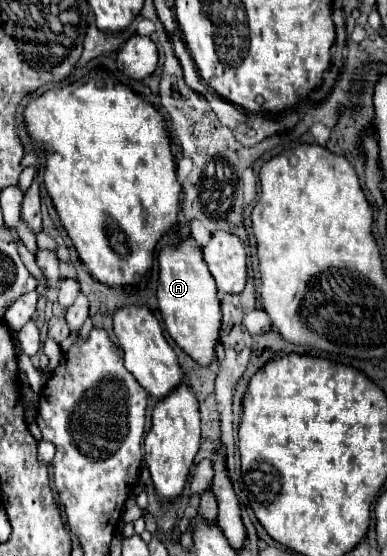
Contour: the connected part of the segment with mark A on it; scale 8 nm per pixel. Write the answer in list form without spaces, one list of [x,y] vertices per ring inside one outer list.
[[[184,238],[178,244],[168,244],[158,254],[158,306],[166,330],[176,344],[190,354],[198,364],[208,366],[214,358],[214,346],[220,330],[220,302],[216,284],[202,258],[202,248],[194,238]]]

